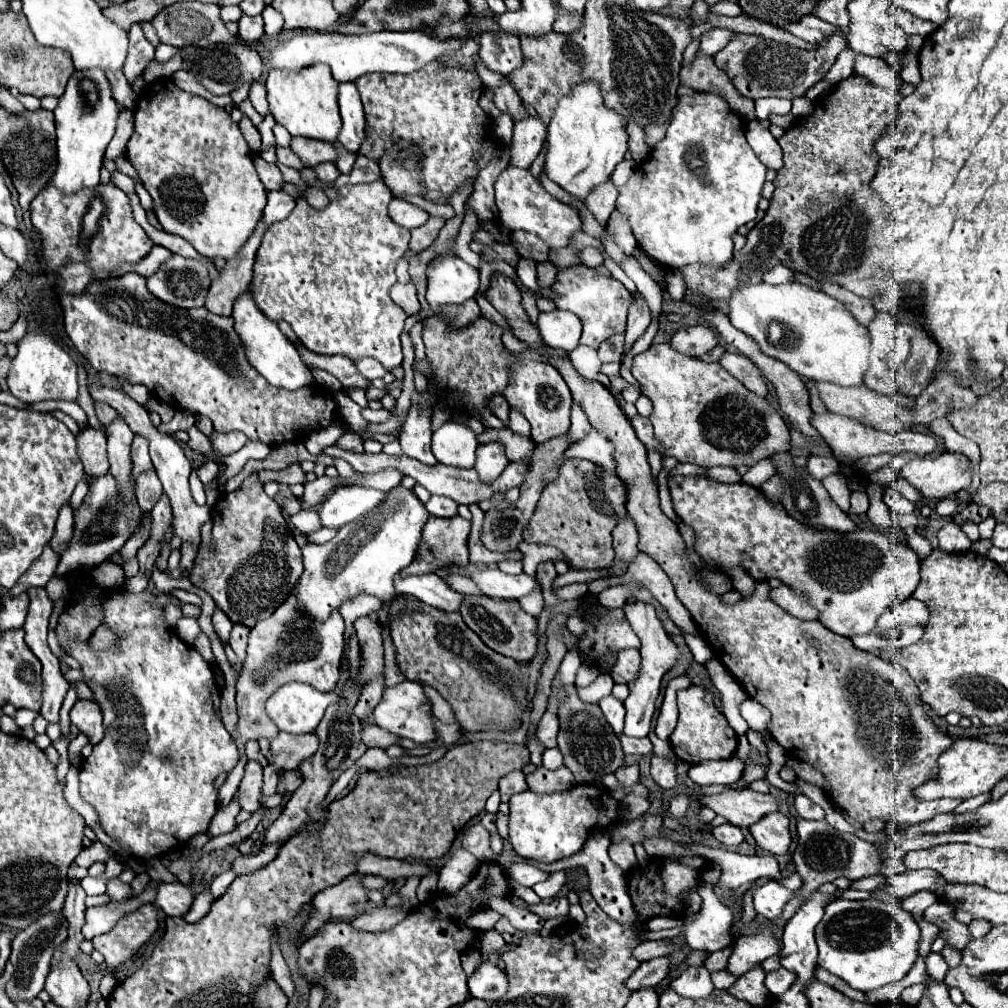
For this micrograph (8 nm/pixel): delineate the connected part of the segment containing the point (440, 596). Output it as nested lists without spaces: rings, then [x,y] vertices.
[[[397,574],[393,578],[393,586],[397,594],[413,594],[415,598],[427,602],[429,606],[439,606],[441,610],[455,612],[463,596],[451,590],[437,574],[421,574],[421,576],[403,576]]]

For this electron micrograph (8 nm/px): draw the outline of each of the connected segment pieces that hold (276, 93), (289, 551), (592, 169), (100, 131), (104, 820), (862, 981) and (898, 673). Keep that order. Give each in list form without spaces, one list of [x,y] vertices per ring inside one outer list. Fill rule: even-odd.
[[[311,66],[303,74],[285,70],[271,70],[265,82],[271,114],[289,130],[291,136],[305,136],[315,140],[335,142],[341,132],[341,116],[337,108],[337,82],[331,78],[327,66]]]
[[[257,472],[245,478],[239,490],[223,494],[211,508],[211,518],[211,546],[201,544],[189,580],[193,582],[193,586],[205,590],[215,600],[217,608],[231,618],[231,622],[253,628],[259,620],[269,618],[285,602],[285,598],[297,584],[297,578],[303,572],[301,548],[297,546],[291,530],[287,528],[279,504],[263,492],[263,486],[257,480]]]
[[[581,82],[563,96],[549,122],[545,172],[577,200],[585,200],[591,188],[609,180],[627,152],[627,118],[605,106],[599,82]]]
[[[77,70],[53,114],[57,126],[57,170],[51,184],[63,194],[77,194],[83,188],[99,186],[105,148],[113,138],[119,114],[103,70]]]
[[[123,588],[101,592],[101,624],[111,628],[117,636],[117,642],[107,650],[89,648],[89,640],[79,640],[79,636],[69,634],[65,626],[57,626],[55,630],[59,644],[81,664],[83,682],[91,688],[101,708],[107,734],[79,768],[79,794],[95,808],[105,834],[141,860],[161,857],[173,845],[178,850],[191,836],[205,834],[211,816],[217,812],[213,780],[221,772],[233,770],[239,762],[237,746],[221,720],[221,690],[215,684],[211,664],[171,630],[165,620],[165,610],[159,606],[155,608],[155,598],[157,596],[149,590],[139,594],[131,594]],[[163,758],[171,758],[171,764],[165,764]]]
[[[835,898],[827,904],[825,916],[815,928],[819,946],[817,964],[845,980],[851,988],[869,992],[901,980],[913,968],[919,938],[915,918],[901,906],[885,904],[875,898],[859,902]]]
[[[569,360],[549,362],[567,380],[573,400],[583,406],[591,426],[603,430],[603,434],[615,440],[615,460],[619,462],[619,478],[627,488],[627,512],[639,524],[639,550],[653,556],[653,560],[671,578],[677,598],[691,612],[697,628],[703,632],[701,636],[711,646],[715,658],[725,664],[725,668],[739,680],[739,684],[753,700],[757,700],[771,712],[771,736],[787,750],[787,756],[801,762],[809,762],[813,768],[823,772],[823,776],[833,788],[833,798],[837,806],[855,822],[863,824],[867,820],[879,818],[897,824],[917,824],[927,822],[935,814],[951,812],[959,804],[959,800],[943,798],[931,802],[915,802],[911,798],[911,790],[919,786],[919,782],[927,782],[927,778],[935,774],[939,754],[945,752],[953,744],[953,740],[951,736],[939,732],[933,720],[929,720],[929,716],[925,714],[919,690],[907,670],[875,654],[855,648],[849,638],[831,632],[817,620],[807,622],[791,616],[775,602],[771,602],[771,588],[767,582],[757,582],[755,592],[749,598],[739,600],[737,604],[725,604],[719,594],[703,586],[697,568],[689,562],[685,540],[679,534],[677,524],[669,520],[659,508],[659,490],[651,476],[647,448],[637,438],[629,418],[621,412],[617,400],[611,398],[611,392],[603,384],[585,382]]]

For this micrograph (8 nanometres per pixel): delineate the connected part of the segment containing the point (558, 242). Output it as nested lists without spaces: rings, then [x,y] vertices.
[[[507,166],[497,182],[495,182],[495,203],[498,208],[499,222],[509,230],[509,232],[531,232],[539,236],[549,248],[565,248],[571,240],[571,236],[579,230],[583,230],[581,214],[575,206],[565,204],[551,196],[541,182],[531,174],[529,168],[517,168],[517,166]]]

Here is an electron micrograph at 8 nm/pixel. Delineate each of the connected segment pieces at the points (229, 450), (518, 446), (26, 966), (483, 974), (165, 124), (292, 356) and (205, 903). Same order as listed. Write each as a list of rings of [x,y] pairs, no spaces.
[[[213,432],[213,436],[209,440],[211,440],[213,448],[219,454],[227,456],[227,454],[233,454],[233,452],[241,450],[243,444],[247,442],[247,436],[245,434],[219,434],[219,432]]]
[[[509,428],[485,430],[481,436],[477,436],[477,440],[481,444],[485,444],[485,442],[503,442],[507,458],[511,462],[519,462],[519,464],[529,464],[529,456],[531,456],[531,452],[535,448],[535,442],[531,438],[519,436],[519,434],[511,432]]]
[[[63,910],[59,912],[49,912],[43,914],[41,918],[37,918],[35,922],[31,922],[31,926],[19,930],[13,938],[13,952],[9,962],[15,966],[15,974],[11,976],[11,980],[7,982],[7,996],[17,1002],[17,1000],[33,1000],[37,998],[37,994],[43,990],[45,986],[45,978],[49,972],[49,964],[51,958],[55,954],[55,948],[67,940],[67,922],[65,922],[65,914]]]
[[[483,962],[469,978],[469,992],[473,998],[499,1000],[507,992],[507,976],[491,962]]]
[[[169,78],[147,84],[139,94],[137,106],[135,132],[127,144],[127,160],[135,166],[143,186],[151,194],[153,210],[163,230],[185,238],[207,258],[233,260],[255,232],[267,204],[265,186],[257,176],[251,150],[241,136],[239,126],[231,120],[231,114],[225,108],[179,90],[173,82],[169,82]]]
[[[245,290],[233,306],[233,320],[235,320],[235,330],[239,334],[239,338],[243,338],[245,350],[247,350],[247,360],[251,362],[251,366],[255,366],[259,370],[259,374],[263,374],[267,378],[267,382],[271,386],[277,388],[285,388],[285,390],[299,390],[303,386],[311,386],[315,382],[311,370],[305,366],[305,362],[301,360],[297,348],[293,346],[293,342],[279,330],[277,322],[269,320],[255,304],[251,290]]]
[[[201,892],[197,898],[195,898],[195,902],[193,902],[193,906],[191,906],[191,910],[183,916],[189,924],[195,924],[195,922],[199,922],[207,912],[209,912],[209,908],[211,908],[211,902],[213,902],[213,896],[211,896],[211,892]]]

